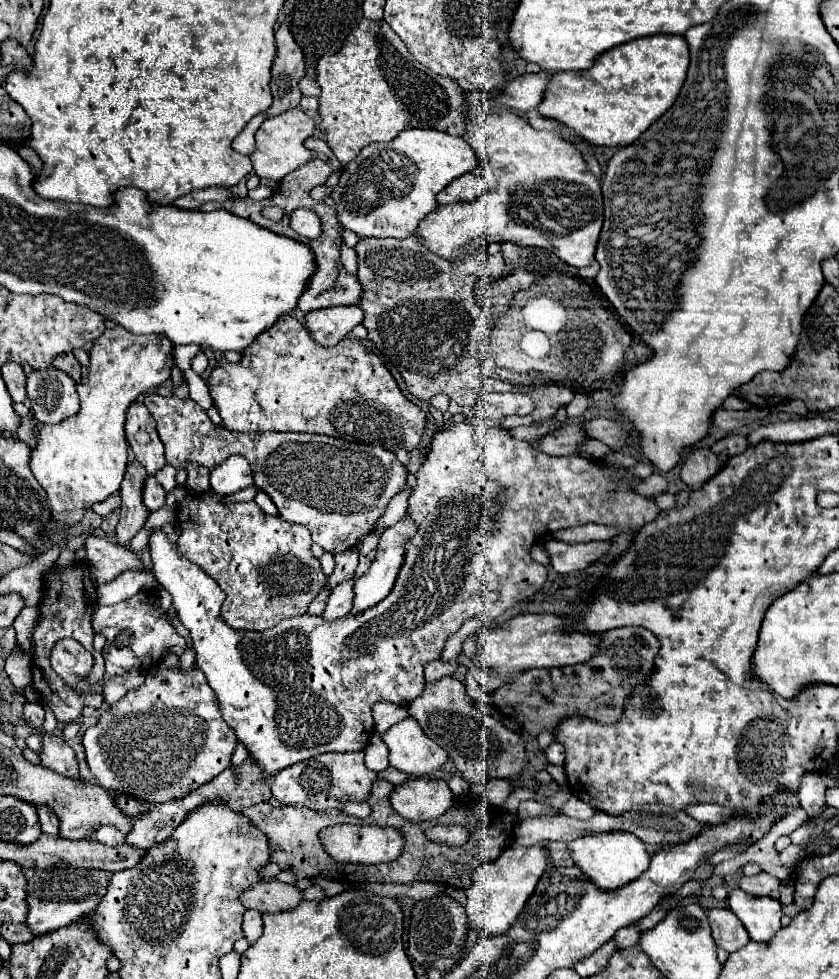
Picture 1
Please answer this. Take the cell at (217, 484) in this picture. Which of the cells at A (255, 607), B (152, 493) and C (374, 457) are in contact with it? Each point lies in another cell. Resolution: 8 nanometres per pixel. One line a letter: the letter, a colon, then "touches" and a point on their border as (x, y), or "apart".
A: touches (216, 493)
B: apart
C: touches (241, 456)

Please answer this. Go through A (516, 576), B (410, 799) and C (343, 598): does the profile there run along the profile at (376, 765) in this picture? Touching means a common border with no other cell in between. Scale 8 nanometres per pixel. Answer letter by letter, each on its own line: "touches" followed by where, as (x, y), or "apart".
A: touches (369, 741)
B: apart
C: apart

